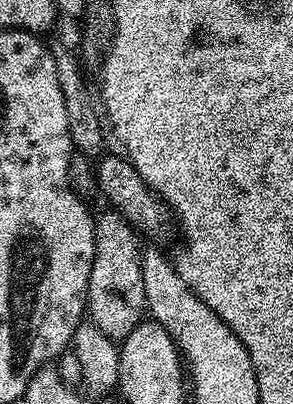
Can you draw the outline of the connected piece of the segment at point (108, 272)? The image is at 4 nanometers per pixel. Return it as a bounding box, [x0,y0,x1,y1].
[86,208,146,344]

